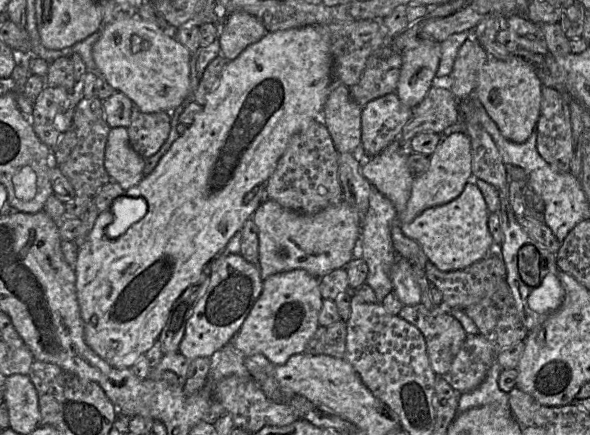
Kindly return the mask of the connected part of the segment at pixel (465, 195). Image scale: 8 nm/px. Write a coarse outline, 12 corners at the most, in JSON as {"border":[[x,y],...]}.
{"border":[[481,191],[400,224],[440,271],[497,252]]}

